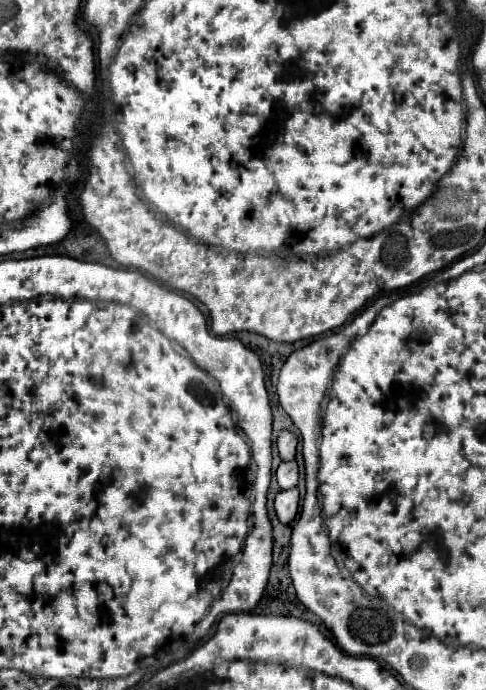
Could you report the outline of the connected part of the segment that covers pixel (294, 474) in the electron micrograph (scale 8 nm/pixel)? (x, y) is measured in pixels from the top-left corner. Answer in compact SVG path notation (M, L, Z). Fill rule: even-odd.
M289 460L289 462L281 462L277 472L275 472L275 478L277 478L277 484L281 490L289 490L289 488L295 488L297 486L297 478L299 478L299 472L297 472L297 462L295 460Z

